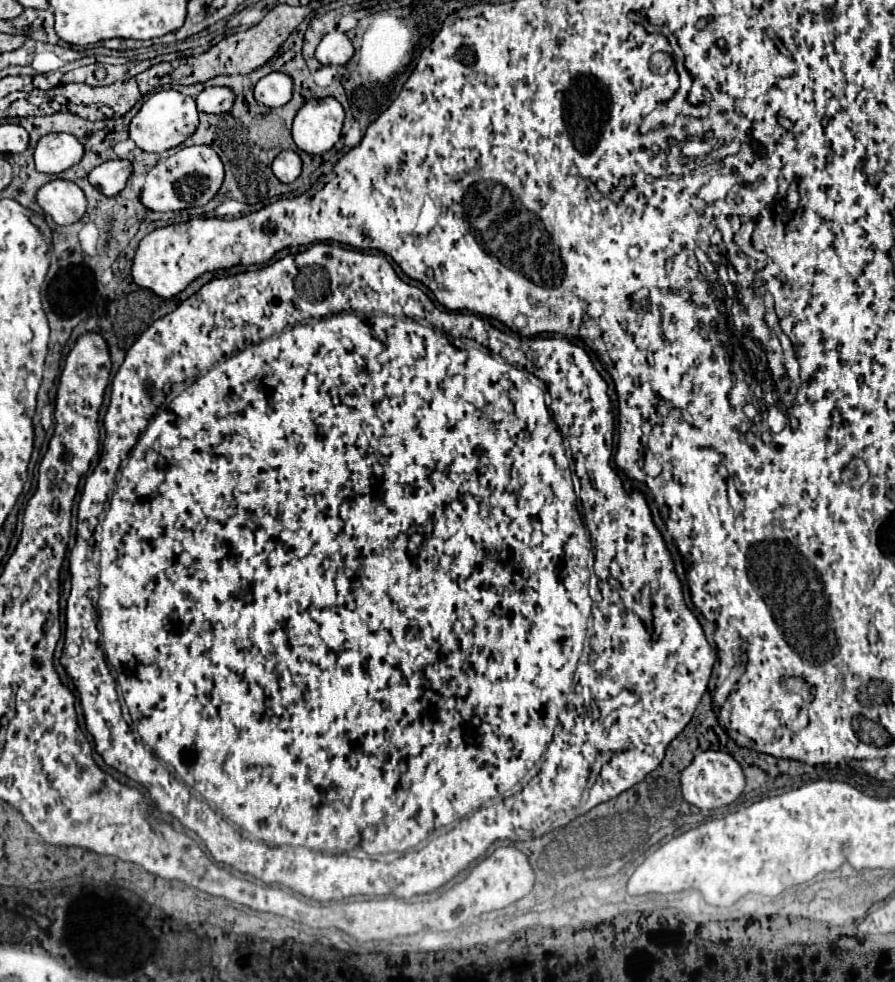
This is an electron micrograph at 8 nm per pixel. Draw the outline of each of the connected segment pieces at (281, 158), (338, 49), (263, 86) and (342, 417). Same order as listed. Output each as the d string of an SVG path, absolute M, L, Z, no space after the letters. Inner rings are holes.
M285 150L285 152L277 154L277 158L273 160L273 174L285 184L293 182L301 174L299 154L293 152L293 150Z
M339 30L325 34L315 50L315 58L321 64L337 64L339 66L339 64L345 64L351 56L353 56L353 44Z
M271 72L255 84L253 96L257 98L259 104L269 106L269 108L277 108L277 106L283 106L291 100L291 90L293 90L293 82L287 74Z
M317 242L317 244L313 244L313 246L309 246L309 248L307 248L307 250L303 250L303 252L297 252L297 254L289 254L289 256L285 256L285 258L283 258L283 260L277 260L277 262L273 262L273 264L269 264L269 266L265 266L265 268L263 268L263 270L255 270L255 272L241 272L241 274L235 274L235 276L221 276L221 278L213 278L213 280L211 280L211 282L207 282L207 284L205 284L205 286L203 286L203 288L201 288L201 290L199 290L199 292L197 292L197 294L193 294L193 296L191 296L191 298L187 298L187 300L185 300L185 302L181 302L181 304L179 304L179 308L177 308L177 310L173 310L173 312L171 312L171 314L167 314L167 316L163 316L163 318L159 318L159 320L157 320L157 322L153 322L153 324L151 324L151 326L149 326L149 328L147 328L147 330L145 330L145 332L143 332L143 334L141 334L141 338L139 338L139 340L137 340L137 342L135 342L135 344L133 344L133 346L131 346L131 348L129 348L129 350L127 350L127 356L125 356L125 362L123 362L123 364L121 364L121 368L119 368L119 372L117 372L117 374L115 374L115 378L113 378L113 388L111 388L111 404L109 404L109 408L107 408L107 414L105 414L105 422L103 422L103 424L105 424L105 432L107 432L107 436L105 436L105 452L103 452L103 456L101 456L101 462L99 462L99 466L97 466L97 470L95 470L95 474L91 474L91 476L87 476L87 482L85 482L85 488L83 488L83 494L81 494L81 504L79 504L79 514L77 514L77 542L75 542L75 546L73 546L73 550L71 550L71 566L69 566L69 568L71 568L71 582L73 582L73 588L71 588L71 596L69 596L69 600L67 600L67 610L65 610L65 616L67 616L67 628L65 628L65 650L63 650L63 656L61 656L61 666L63 666L63 668L65 668L65 670L67 670L67 674L69 674L69 676L71 676L71 680L73 680L73 684L75 684L75 688L77 688L77 692L79 692L79 700L81 700L81 708L83 708L83 714L85 714L85 724L87 724L87 730L89 730L89 732L91 732L91 736L93 736L93 740L95 740L95 750L97 750L97 752L99 752L99 754L101 754L101 756L103 756L103 760L105 760L105 764L107 764L107 766L111 766L111 768L115 768L115 770L119 770L119 772L121 772L121 774L125 774L125 776L129 776L129 778L131 778L131 780L135 780L135 782L139 782L139 784L143 784L143 786L145 786L145 788L147 788L147 792L149 792L149 794L151 794L151 800L153 800L153 802L155 802L155 806L157 806L157 808L159 808L159 810L161 810L161 812L165 812L165 814L171 814L171 816L173 816L173 818L177 818L177 820L179 820L179 822L181 822L181 824L183 824L183 826L185 826L185 828L189 828L189 830L193 830L193 832L195 832L195 834L197 834L197 836L199 836L199 838L201 838L201 840L203 840L203 842L207 842L207 850L209 850L209 852L211 852L211 856L213 856L213 858L215 858L215 860L217 860L217 862L223 862L223 864L227 864L227 866L233 866L233 868L235 868L235 870L239 870L239 872L245 872L245 874L251 874L251 876L255 876L255 878L259 878L259 880L261 880L261 882L265 882L265 884L281 884L281 886L285 886L285 888L291 888L291 890L293 890L293 892L299 892L299 894L303 894L303 896L307 896L307 898L313 898L313 900L319 900L319 902L331 902L331 900L343 900L343 898L349 898L349 896L395 896L395 898L411 898L411 896L415 896L415 894L427 894L427 892L433 892L433 890L437 890L437 888L441 888L441 886L443 886L443 884L445 884L445 882L449 882L449 880L451 880L451 878L455 878L455 876L457 876L457 874L459 874L459 872L461 872L461 870L465 870L465 868L467 868L467 866L469 866L469 864L471 864L471 862L473 862L473 860L475 860L475 858L479 858L479 856L483 856L483 854L485 854L485 850L487 850L487 848L489 848L489 846L491 846L491 844L493 844L493 842L495 842L495 840L511 840L511 842L517 842L517 840L533 840L533 838L537 838L537 836L543 836L543 834L547 834L547 832L551 832L551 830L555 830L555 828L559 828L559 826L565 826L565 824L569 824L569 822L571 822L571 820L575 820L575 818L577 818L577 816L581 816L581 814L587 814L587 812L589 812L589 810L591 810L591 808L595 808L595 806L597 806L597 804L601 804L601 802L607 802L607 800L611 800L611 798L615 798L615 796L619 796L619 794L621 794L621 792L625 792L625 790L629 790L629 788L631 788L631 786L635 786L635 784L639 784L639 782L641 782L641 780L643 780L643 778L645 778L645 776L647 776L647 774L649 774L649 772L653 772L653 770L655 770L655 768L657 768L657 766L659 766L659 764L661 764L661 762L663 762L663 758L665 758L665 750L667 750L667 746L669 746L669 744L671 744L671 740L673 740L673 738L677 738L677 736L679 736L679 732L681 732L681 730L683 730L683 728L685 728L685 726L687 726L687 722L689 722L689 720L691 720L691 718L693 718L693 712L695 712L695 708L697 708L697 704L699 704L699 700L701 700L701 696L703 696L703 694L705 694L705 692L707 692L707 682L709 682L709 676L711 676L711 670L713 670L713 664L715 664L715 658L717 658L717 656L715 656L715 652L713 652L713 650L711 650L711 646L709 646L709 642L707 642L707 638L705 638L705 632L703 632L703 628L701 628L701 624L699 624L699 620L697 620L697 618L695 618L695 614L693 614L693 612L691 612L691 610L689 610L689 608L687 608L687 606L685 606L685 600L683 600L683 594L681 594L681 584L679 584L679 580L677 580L677 576L675 576L675 568L673 568L673 562L671 562L671 556L669 556L669 552L667 552L667 548L665 548L665 542L663 542L663 538L661 538L661 534L659 534L659 530L657 530L657 528L655 528L655 524L653 524L653 518L651 518L651 512L649 512L649 506L647 506L647 502L645 502L645 498L643 498L643 496L641 496L641 494L639 494L639 492L625 492L625 488L623 488L623 484L621 484L621 478L619 478L619 476L617 476L617 472L616 472L616 471L615 471L615 470L613 470L613 468L612 468L612 467L611 467L611 466L610 466L610 464L609 464L609 461L610 461L610 458L611 458L611 456L612 456L612 449L613 449L613 434L614 434L614 429L615 429L615 424L614 424L614 422L615 422L615 419L614 419L614 414L613 414L613 411L612 411L612 404L611 404L611 402L609 402L609 396L607 396L607 384L605 384L605 380L603 380L603 378L601 378L601 376L599 376L599 372L597 372L597 370L595 370L595 366L593 366L593 364L591 364L591 358L589 358L589 354L587 354L587 352L585 352L585 350L583 350L583 348L579 348L579 346L575 346L575 344L571 344L571 342L569 342L569 340L565 340L565 338L515 338L515 337L514 337L514 336L513 336L513 335L510 335L510 334L507 334L507 333L504 333L504 332L502 332L502 331L501 331L501 330L498 330L498 329L497 329L497 328L493 328L493 326L491 326L491 324L489 324L489 322L483 322L483 318L481 318L481 316L475 316L475 314L461 314L461 312L449 312L449 310L445 310L445 312L443 312L443 310L441 310L441 308L437 308L437 306L435 306L435 304L433 304L433 302L431 302L431 298L429 298L429 296L427 296L427 294L425 294L425 292L423 292L423 290L419 290L419 288L417 288L417 286L411 286L411 284L407 284L407 282L403 282L403 280L401 280L401 278L399 278L399 276L397 276L397 272L395 272L395 268L393 268L393 266L391 266L391 262L389 262L389 260L387 260L387 258L385 258L385 256L383 256L383 254L363 254L363 252L357 252L357 250L351 250L351 248L343 248L343 246L337 246L337 244L325 244L325 242ZM545 388L547 388L547 390L549 390L549 396L547 396L547 404L551 404L551 400L553 400L553 406L551 406L551 408L549 408L549 410L553 410L553 418L551 418L551 414L549 414L549 410L547 410L547 404L545 404L545 395L546 395L546 393L547 393L547 390L545 390ZM565 438L567 438L567 440L569 440L569 446L571 446L571 451L572 451L572 456L573 456L573 460L575 460L575 475L576 475L576 476L577 476L577 477L578 477L578 478L579 478L579 480L580 480L580 483L581 483L581 493L580 493L580 499L581 499L581 510L577 510L577 496L575 496L575 492L573 492L573 482L571 482L571 470L569 470L569 460L567 460L567 454L565 454L565 446L563 446L563 440L565 440ZM119 448L121 448L121 454L123 454L123 460L127 460L127 464L125 464L125 466L123 466L123 468L121 468L121 480L119 480L119 482L117 482L117 488L115 488L115 492L113 492L113 494L111 494L111 500L109 500L109 490L111 490L111 486L113 486L113 484L115 484L115 476L117 476L117 472L119 472L119 464L117 464L117 466L115 466L115 462L113 462L113 454L119 454ZM101 524L103 524L103 532L101 532L101 536L103 536L103 540L101 540L101 544L99 544L99 550L101 550L101 564L97 564L97 558L95 558L95 552L97 552L97 542L95 542L95 532L97 532L97 528L101 528ZM589 552L591 552L591 556L593 556L593 566L591 566L591 568L593 568L593 572L595 572L595 574L597 574L597 578L599 578L599 588L601 588L601 590L603 590L603 592L605 592L605 599L603 599L603 600L602 600L602 601L601 601L601 602L600 602L600 603L599 603L599 604L597 604L597 605L596 605L596 606L594 606L594 607L593 607L593 609L592 609L592 605L593 605L593 600L592 600L592 599L591 599L591 598L589 598L589 594L587 594L587 584L589 584L589 579L590 579L590 576L591 576L591 570L589 570L589 566L587 566L587 558L589 558ZM97 622L101 622L101 626L103 626L103 646L105 646L105 652L103 652L103 650L101 650L101 648L99 648L99 646L97 646L97 640L99 640L99 630L97 630ZM113 670L115 670L115 678L117 678L117 680L119 680L119 684L121 684L121 692L123 692L123 698L125 698L125 704L127 704L127 708L129 708L129 714L131 714L131 720L133 720L133 724L135 724L135 728L137 728L137 732L139 732L139 738L137 738L137 736L135 736L135 734L137 734L137 732L133 732L133 730L131 730L131 726L129 726L129 724L127 724L127 722L125 722L125 720L123 720L123 716L121 716L121 706L119 706L119 698L117 698L117 690L115 690L115 686L117 686L117 680L115 680L115 678L113 678ZM417 844L423 844L423 846L421 846L421 848L419 848L419 850L411 850L411 848L413 848L413 846L417 846ZM355 848L361 848L361 850L365 850L365 852L367 852L367 854L371 854L371 856L373 856L373 854L387 854L387 852L401 852L401 854L403 854L403 852L405 852L405 854L403 854L403 856L399 856L399 858L397 858L397 860L393 860L393 862L383 862L383 860L373 860L373 858L363 858L363 860L361 860L361 858L355 858L355 856L349 856L349 854L333 854L333 852L349 852L349 850L355 850Z

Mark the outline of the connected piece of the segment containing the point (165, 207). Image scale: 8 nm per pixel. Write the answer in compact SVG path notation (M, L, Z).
M187 146L181 148L177 154L157 162L147 172L147 182L141 190L141 204L153 212L171 212L171 210L185 210L193 206L207 204L223 182L223 162L215 154L211 146Z

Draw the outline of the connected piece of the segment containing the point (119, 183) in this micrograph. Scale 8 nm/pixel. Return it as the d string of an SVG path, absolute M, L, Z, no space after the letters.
M107 160L99 166L95 166L91 172L89 172L89 182L105 196L115 196L119 194L125 184L127 184L127 178L131 176L133 172L133 166L131 162L127 160Z

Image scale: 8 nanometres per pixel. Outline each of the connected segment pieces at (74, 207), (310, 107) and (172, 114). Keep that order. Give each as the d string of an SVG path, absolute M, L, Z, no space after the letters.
M63 178L51 180L41 186L37 192L37 204L43 208L45 214L53 218L55 224L61 226L79 222L87 208L83 190L75 182Z
M333 96L305 102L293 120L293 140L307 154L323 154L335 146L343 126L343 106Z
M159 90L155 94L151 94L143 106L139 108L139 112L133 116L131 124L129 124L129 138L145 152L165 152L169 148L179 146L181 142L185 142L193 130L197 128L197 108L195 108L195 100L191 96L185 96L177 90Z

